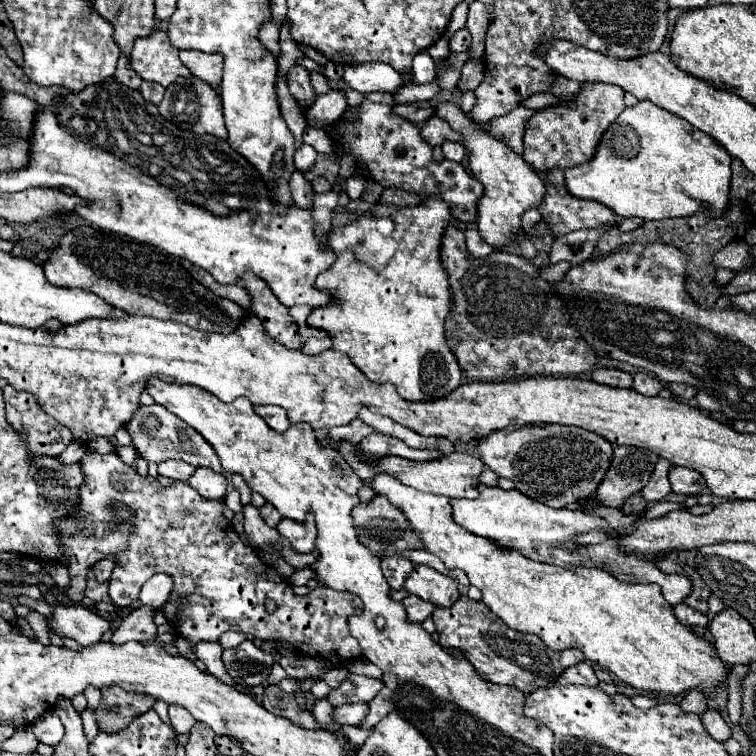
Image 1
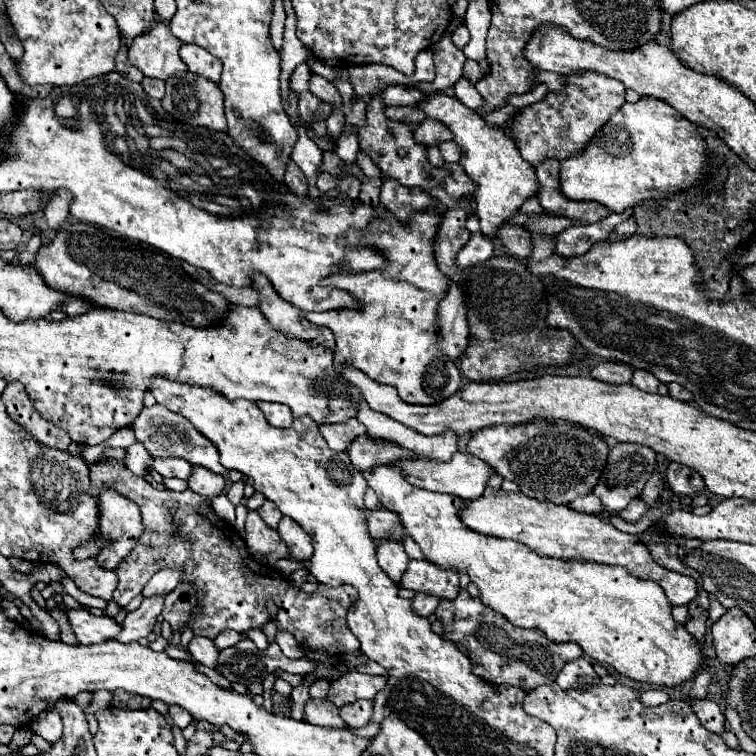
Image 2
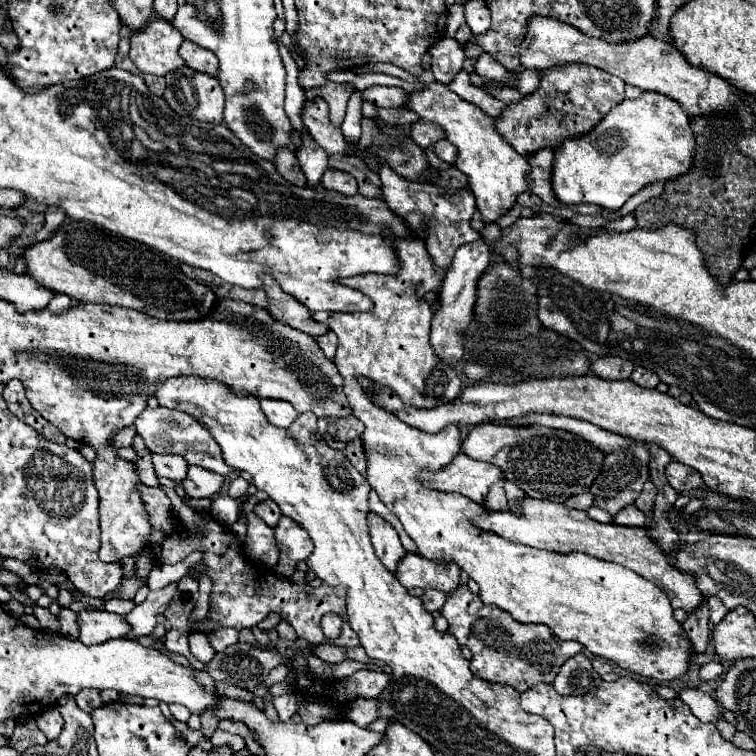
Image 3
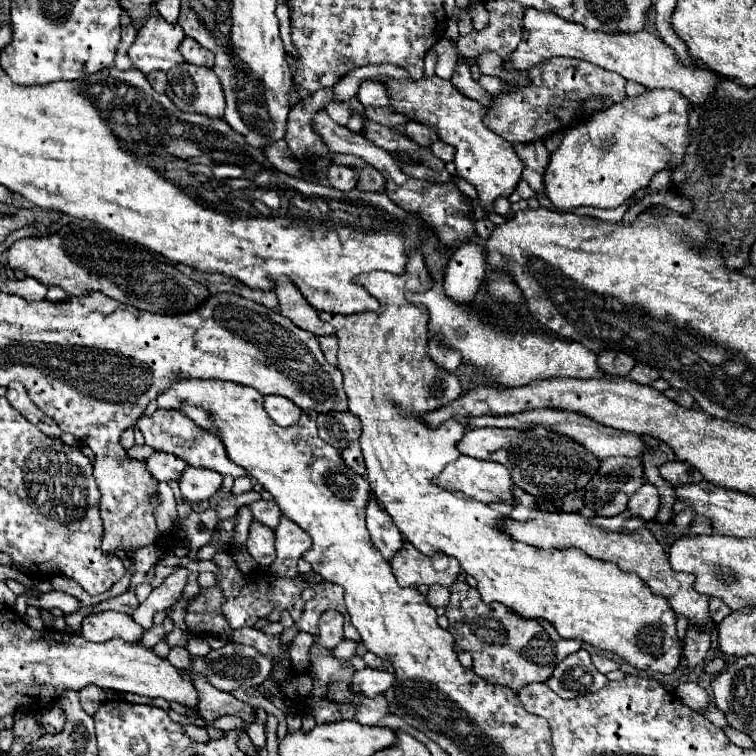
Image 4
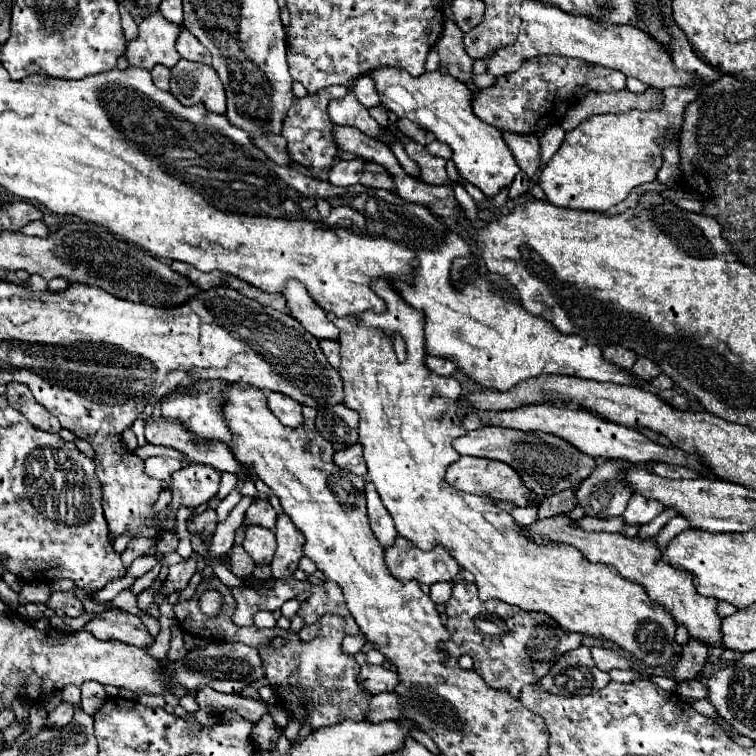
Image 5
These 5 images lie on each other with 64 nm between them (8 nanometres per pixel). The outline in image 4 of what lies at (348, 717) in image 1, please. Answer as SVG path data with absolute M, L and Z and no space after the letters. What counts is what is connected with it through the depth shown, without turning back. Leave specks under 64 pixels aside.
M384 694L374 696L374 698L364 696L364 698L360 698L360 706L358 706L358 712L356 712L356 722L374 726L388 714L390 714L388 712L388 700L386 700Z

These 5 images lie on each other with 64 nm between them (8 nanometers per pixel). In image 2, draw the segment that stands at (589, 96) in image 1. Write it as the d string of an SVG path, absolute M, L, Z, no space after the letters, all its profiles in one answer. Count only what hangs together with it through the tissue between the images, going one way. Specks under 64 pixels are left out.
M574 72L572 76L562 78L562 92L548 92L540 102L518 110L506 124L522 158L534 166L544 158L564 160L566 156L580 152L594 132L624 104L624 84L610 76L600 76L598 72Z

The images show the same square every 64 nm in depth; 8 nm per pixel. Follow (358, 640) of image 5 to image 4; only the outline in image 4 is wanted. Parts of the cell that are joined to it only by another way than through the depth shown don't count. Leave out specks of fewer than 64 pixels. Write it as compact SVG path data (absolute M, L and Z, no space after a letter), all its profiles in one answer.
M342 640L342 642L334 648L334 656L348 660L348 658L352 658L352 656L356 654L356 648L358 648L358 642L354 642L354 640Z

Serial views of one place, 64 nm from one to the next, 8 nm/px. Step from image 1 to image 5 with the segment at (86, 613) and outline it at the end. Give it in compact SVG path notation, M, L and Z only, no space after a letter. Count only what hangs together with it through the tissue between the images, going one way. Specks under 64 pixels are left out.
M110 608L100 616L94 616L84 630L92 632L98 640L118 640L138 648L148 648L154 644L154 636L148 632L142 620L118 608Z

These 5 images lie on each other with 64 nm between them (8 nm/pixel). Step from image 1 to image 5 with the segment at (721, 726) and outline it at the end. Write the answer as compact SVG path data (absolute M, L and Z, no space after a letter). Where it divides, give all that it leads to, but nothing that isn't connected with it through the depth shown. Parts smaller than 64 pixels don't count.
M686 680L686 682L680 682L676 692L686 700L694 700L694 698L706 698L706 686L700 682L700 680Z

